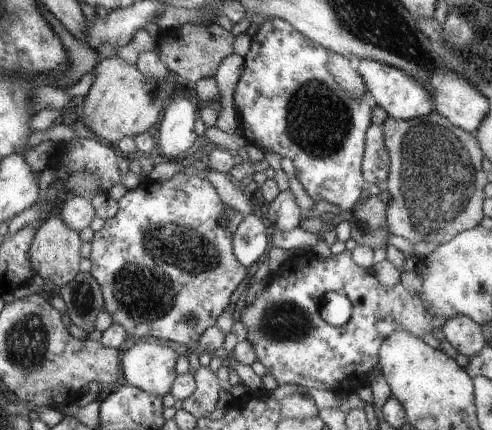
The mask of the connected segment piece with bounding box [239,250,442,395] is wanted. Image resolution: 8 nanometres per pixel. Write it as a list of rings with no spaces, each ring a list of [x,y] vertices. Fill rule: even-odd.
[[[346,250],[326,260],[320,260],[307,252],[288,257],[281,269],[265,282],[264,290],[255,301],[242,307],[239,317],[248,329],[243,338],[248,340],[250,346],[254,346],[257,360],[264,364],[266,374],[274,377],[278,388],[288,383],[307,386],[312,391],[331,390],[338,395],[348,395],[362,386],[369,386],[370,373],[377,364],[378,348],[383,346],[391,332],[404,330],[423,337],[434,332],[435,326],[442,326],[441,320],[432,320],[434,316],[424,306],[420,295],[412,296],[401,281],[394,286],[382,286],[374,276],[368,274],[368,270],[356,266],[352,254]],[[328,292],[346,295],[352,302],[350,320],[346,324],[338,327],[322,320],[320,302]]]

